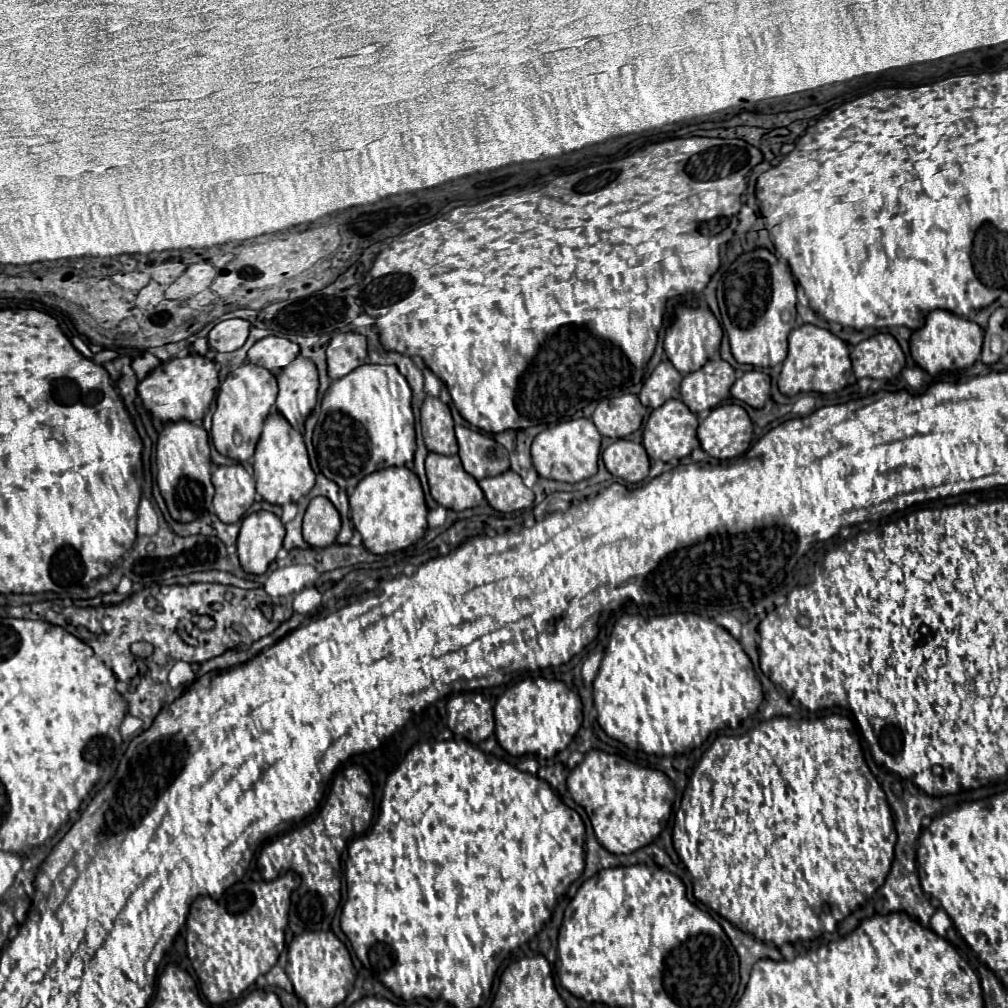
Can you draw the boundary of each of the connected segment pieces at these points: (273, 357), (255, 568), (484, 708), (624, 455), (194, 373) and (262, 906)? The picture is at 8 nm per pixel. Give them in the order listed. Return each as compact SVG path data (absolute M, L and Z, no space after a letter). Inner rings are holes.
M265 336L249 348L247 358L251 364L265 366L267 370L277 372L279 368L291 364L293 358L297 358L297 354L299 354L299 346L293 344L291 340L279 336Z
M259 510L245 516L237 538L241 568L249 574L265 574L281 550L283 538L285 526L273 512Z
M461 692L447 704L447 726L473 744L483 742L495 730L493 708L479 692Z
M623 438L605 448L603 462L615 478L623 478L633 484L647 478L649 466L651 466L651 460L643 444L623 440Z
M185 356L161 362L155 370L151 370L137 386L137 394L143 400L143 406L163 422L177 422L177 420L203 420L209 404L215 396L215 388L219 386L217 368L213 360L205 356Z
M287 872L270 882L239 880L221 900L201 896L191 904L186 920L186 950L195 968L201 992L211 1004L235 1002L261 974L267 974L285 948L285 926L291 892L299 880Z

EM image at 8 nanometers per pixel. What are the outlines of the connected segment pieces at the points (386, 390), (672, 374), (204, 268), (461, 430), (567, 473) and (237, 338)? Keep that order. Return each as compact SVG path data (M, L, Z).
M363 364L347 376L335 380L321 402L321 414L313 432L313 446L317 450L321 472L337 482L347 494L351 494L357 482L375 470L389 466L407 466L413 462L415 452L415 418L411 410L411 388L407 380L399 374L397 366Z
M663 360L653 372L651 376L645 380L639 398L641 404L647 408L657 408L663 402L667 402L669 398L675 396L675 392L679 390L681 384L681 374L675 370L675 366L669 360Z
M197 262L191 264L167 290L165 298L173 300L189 300L191 296L207 290L217 276L217 270L209 262Z
M455 426L455 436L459 442L459 458L463 468L475 480L509 470L509 452L495 442L495 438L465 426Z
M589 418L559 422L553 428L539 432L531 444L531 460L539 476L559 482L581 482L597 472L601 452L601 434Z
M221 320L211 328L207 342L217 352L233 352L245 344L247 336L249 336L247 320Z

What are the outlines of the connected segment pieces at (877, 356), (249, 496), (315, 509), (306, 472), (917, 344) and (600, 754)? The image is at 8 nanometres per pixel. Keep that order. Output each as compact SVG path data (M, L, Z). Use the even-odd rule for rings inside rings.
M875 334L851 350L853 372L857 378L895 378L905 366L905 354L891 334Z
M241 464L217 466L213 472L213 486L213 506L219 520L227 524L241 520L255 498L253 476Z
M317 496L309 502L303 516L303 538L309 546L327 548L337 540L341 520L335 506L325 496Z
M275 410L265 420L253 460L255 460L253 470L257 480L257 492L269 504L283 506L289 502L297 502L301 496L309 494L309 490L315 484L315 474L309 466L309 456L303 435L293 426L289 426L289 422L285 422L285 418L281 418L281 414Z
M933 310L927 314L923 328L911 334L909 344L911 358L929 374L937 374L941 370L959 370L971 366L981 354L983 332L975 322L965 320L963 316L957 316L949 310Z
M591 750L567 776L567 788L593 824L599 842L613 854L631 854L651 844L671 814L673 788L669 778L651 768L637 766L603 750Z

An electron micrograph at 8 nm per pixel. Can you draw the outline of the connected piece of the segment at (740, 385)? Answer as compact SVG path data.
M761 370L745 372L731 386L731 396L753 408L761 408L769 398L769 376Z

